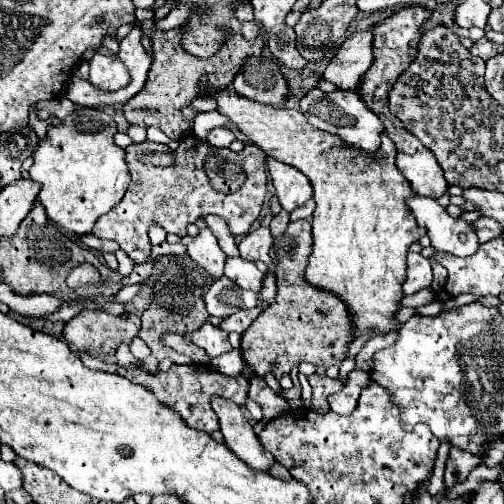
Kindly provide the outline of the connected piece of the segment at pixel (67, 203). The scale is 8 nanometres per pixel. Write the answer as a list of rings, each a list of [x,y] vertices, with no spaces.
[[[77,106],[61,124],[49,124],[45,138],[39,138],[29,174],[33,182],[41,184],[37,198],[57,226],[75,234],[89,234],[97,218],[125,196],[131,176],[125,164],[125,150],[113,142],[115,132],[115,120],[107,112]]]

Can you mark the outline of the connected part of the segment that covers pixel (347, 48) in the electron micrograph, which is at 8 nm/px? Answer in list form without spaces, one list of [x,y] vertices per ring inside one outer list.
[[[371,28],[357,32],[355,36],[347,38],[341,50],[331,58],[323,72],[323,78],[335,84],[339,90],[357,90],[361,76],[369,70],[373,62],[371,50],[373,50]]]

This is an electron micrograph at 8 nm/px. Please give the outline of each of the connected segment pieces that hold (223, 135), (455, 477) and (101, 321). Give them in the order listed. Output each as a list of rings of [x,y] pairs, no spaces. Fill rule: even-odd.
[[[213,128],[207,136],[209,144],[211,146],[219,146],[219,148],[227,148],[233,140],[235,140],[235,134],[229,130],[229,128]]]
[[[451,448],[445,468],[445,486],[451,488],[457,482],[463,482],[467,474],[479,464],[481,460],[477,460],[477,456],[473,456],[471,452],[461,452],[461,448]]]
[[[83,310],[81,314],[77,314],[73,320],[65,324],[63,340],[69,346],[73,346],[77,352],[85,352],[91,356],[101,356],[101,354],[111,356],[121,342],[129,344],[139,334],[139,328],[141,328],[141,318],[135,314],[129,314],[125,318],[125,316],[113,316],[101,310]]]

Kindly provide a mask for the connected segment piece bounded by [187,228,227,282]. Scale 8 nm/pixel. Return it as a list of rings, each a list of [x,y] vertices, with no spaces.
[[[209,228],[201,230],[201,234],[193,238],[193,242],[187,246],[187,254],[195,264],[199,264],[209,274],[213,282],[223,278],[223,264],[227,256],[219,248],[217,238]]]

